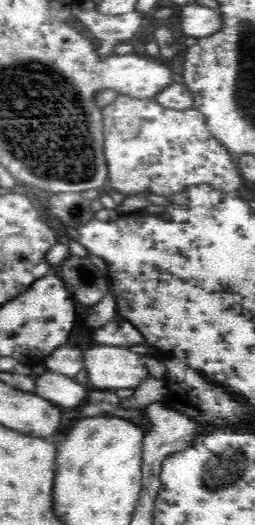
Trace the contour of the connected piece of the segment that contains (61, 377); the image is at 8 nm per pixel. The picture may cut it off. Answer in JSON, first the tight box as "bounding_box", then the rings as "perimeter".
{"bounding_box":[33,370,86,407],"perimeter":[[[50,370],[33,377],[34,393],[59,407],[76,407],[85,401],[86,387],[73,377]]]}

